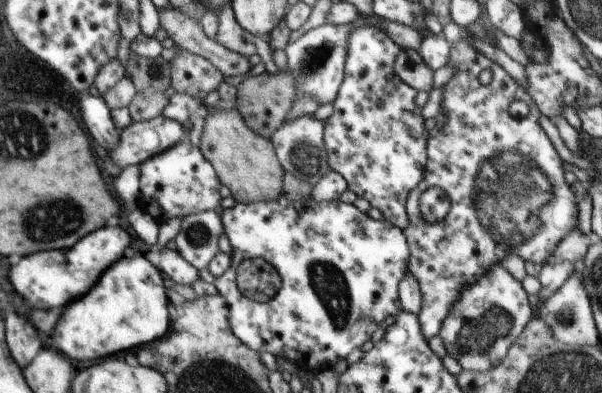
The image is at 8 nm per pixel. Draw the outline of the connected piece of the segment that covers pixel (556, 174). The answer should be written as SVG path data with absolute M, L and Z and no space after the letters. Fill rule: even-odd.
M463 32L461 40L451 43L449 63L455 73L442 88L443 113L479 113L471 115L473 121L463 117L447 117L443 127L435 126L427 143L427 163L423 181L407 196L406 212L409 227L403 230L409 245L408 271L415 277L422 295L418 321L423 337L429 340L441 331L443 320L453 309L453 303L461 299L461 291L469 289L479 277L483 277L493 265L513 250L525 261L536 267L552 259L553 251L575 227L579 217L579 199L573 186L565 181L563 161L539 123L542 115L535 101L525 88L517 84L503 67L483 55L472 44L474 37ZM481 71L491 71L493 78L488 85L479 81ZM513 101L525 101L529 114L517 119L509 113Z

